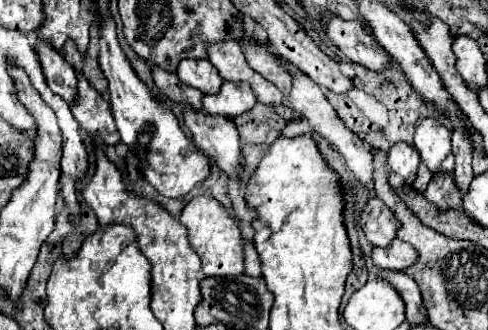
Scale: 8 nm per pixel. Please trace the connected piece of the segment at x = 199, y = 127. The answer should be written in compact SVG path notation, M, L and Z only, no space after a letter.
M185 106L185 126L189 128L195 146L207 158L211 158L219 166L219 170L229 172L227 194L229 194L229 200L233 204L237 220L241 220L241 222L253 222L255 218L253 218L251 208L247 206L245 184L243 184L243 178L241 178L241 172L243 172L243 168L241 168L243 166L243 152L241 152L241 142L239 142L239 134L237 134L235 122L231 118L225 118L225 116L219 116L219 114L213 116L213 114L203 114L203 112L193 112L189 106Z

